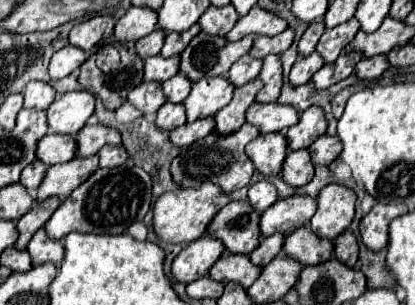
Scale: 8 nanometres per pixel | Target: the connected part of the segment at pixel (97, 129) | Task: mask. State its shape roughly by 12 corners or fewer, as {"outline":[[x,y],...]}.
{"outline":[[87,124],[77,134],[75,156],[93,156],[105,144],[119,146],[115,128]]}

